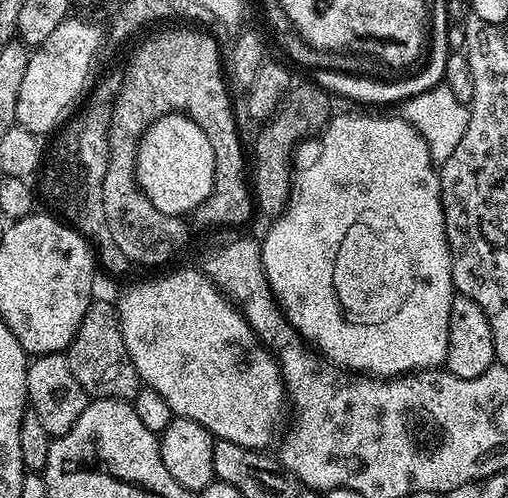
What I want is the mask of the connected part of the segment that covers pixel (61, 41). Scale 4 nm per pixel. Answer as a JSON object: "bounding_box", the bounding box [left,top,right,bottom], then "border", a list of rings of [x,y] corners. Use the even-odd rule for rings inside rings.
{"bounding_box":[17,18,105,138],"border":[[[68,18],[31,52],[29,66],[25,66],[25,79],[21,81],[21,90],[17,93],[18,127],[29,130],[40,138],[46,132],[54,133],[72,115],[75,103],[84,99],[91,75],[95,72],[95,59],[99,56],[99,47],[105,41],[104,25],[94,24],[91,20]]]}

